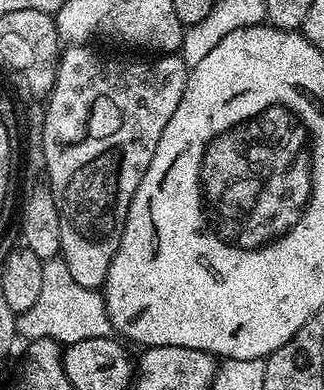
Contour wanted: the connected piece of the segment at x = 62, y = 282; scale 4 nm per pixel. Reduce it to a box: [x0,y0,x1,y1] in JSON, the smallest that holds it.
[16,257,114,345]

